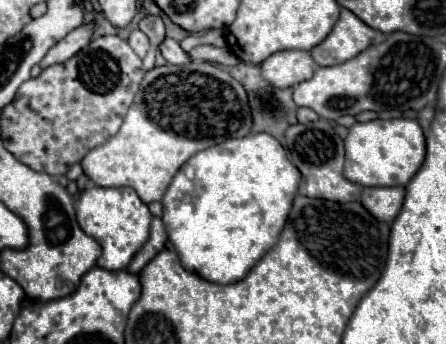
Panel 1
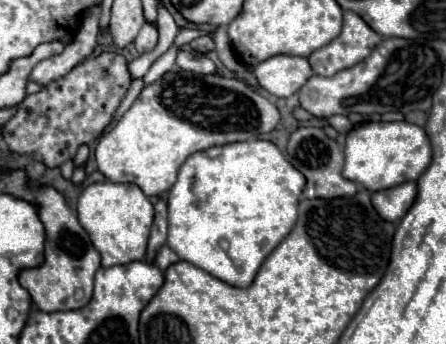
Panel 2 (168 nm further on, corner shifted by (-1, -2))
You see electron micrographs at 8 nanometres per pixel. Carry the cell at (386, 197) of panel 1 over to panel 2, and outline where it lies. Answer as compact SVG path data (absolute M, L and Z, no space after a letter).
M404 182L400 186L394 186L382 192L374 192L372 202L378 214L382 214L382 218L386 218L388 222L396 222L404 218L406 210L410 210L416 198L416 192L418 192L416 182Z

